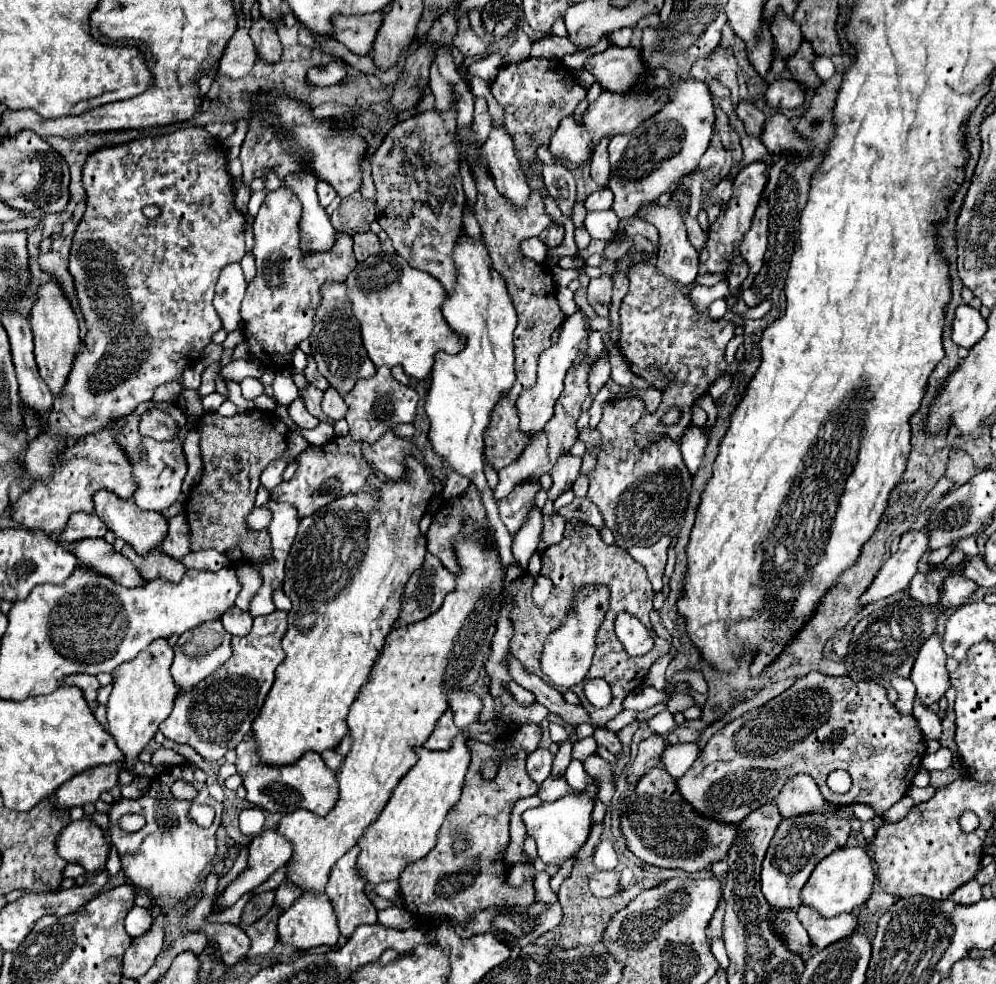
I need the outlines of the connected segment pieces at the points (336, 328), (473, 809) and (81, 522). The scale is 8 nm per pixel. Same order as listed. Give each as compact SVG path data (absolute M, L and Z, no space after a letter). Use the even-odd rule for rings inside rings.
M329 282L321 288L323 302L317 308L315 314L315 328L309 338L313 348L313 358L319 366L319 372L329 380L329 384L341 394L347 396L347 392L353 388L353 384L361 378L371 378L375 374L375 364L369 360L359 334L359 322L351 312L349 298L345 294L345 284Z
M469 740L471 748L471 764L465 776L463 792L459 802L449 810L439 836L437 846L423 858L405 868L399 876L403 906L413 914L413 910L427 910L427 916L445 916L453 920L463 930L469 926L475 914L491 908L491 906L519 906L527 908L533 904L533 884L527 882L521 888L507 886L509 868L503 862L503 852L509 844L509 818L517 800L525 796L533 796L537 792L537 784L529 778L525 770L527 752L519 752L509 760L501 758L499 748L491 744L483 744L477 740ZM487 760L499 760L499 768L495 778L487 780L481 774L481 764ZM461 828L473 828L469 838L469 848L463 854L453 854L451 838Z
M77 512L71 516L67 528L63 534L59 534L59 544L71 544L83 538L103 538L107 532L107 526L97 518L97 514L85 514Z

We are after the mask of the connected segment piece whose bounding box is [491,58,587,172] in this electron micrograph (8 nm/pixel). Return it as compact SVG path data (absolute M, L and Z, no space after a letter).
M527 58L517 64L503 66L491 84L491 94L505 110L505 128L509 130L519 162L527 172L529 164L537 162L535 150L541 144L549 144L557 124L565 116L573 114L579 102L585 100L587 88L573 78L573 72L561 60Z

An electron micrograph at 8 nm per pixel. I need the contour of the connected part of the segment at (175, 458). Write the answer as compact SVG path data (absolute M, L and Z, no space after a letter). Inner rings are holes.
M149 400L145 404L139 404L137 410L133 410L129 416L121 418L121 422L117 424L117 428L121 432L115 438L121 444L121 448L125 450L125 454L129 456L129 462L133 466L133 476L135 476L135 484L137 484L137 490L135 490L133 498L135 498L135 504L141 510L163 512L165 508L169 508L179 498L183 478L185 478L185 472L187 472L187 462L185 462L185 456L183 456L183 450L181 450L183 442L179 438L179 430L185 428L185 424L187 424L187 416L183 414L183 410L177 404L165 404L165 402L153 402L153 400ZM149 408L161 408L163 412L167 412L175 420L177 432L173 436L173 440L157 442L153 438L143 438L139 434L139 416L143 412L147 412Z

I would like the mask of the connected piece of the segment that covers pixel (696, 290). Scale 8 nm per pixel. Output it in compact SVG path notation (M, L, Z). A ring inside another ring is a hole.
M719 282L715 286L701 286L701 284L695 284L689 298L693 302L693 306L699 310L699 312L705 312L709 308L709 304L717 300L717 298L727 298L729 296L729 286L727 282Z

